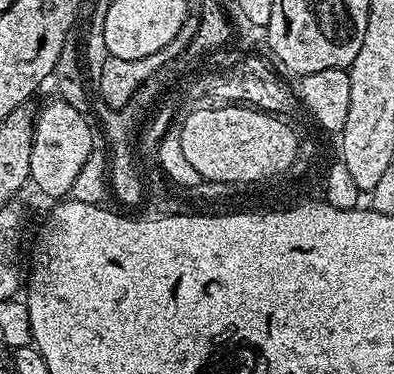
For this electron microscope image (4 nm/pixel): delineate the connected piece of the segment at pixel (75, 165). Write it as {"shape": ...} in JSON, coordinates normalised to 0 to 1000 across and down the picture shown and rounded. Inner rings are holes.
{"shape":[[[137,262],[107,299],[91,302],[74,476],[81,500],[94,500],[109,521],[165,529],[175,524],[180,497],[190,497],[190,473],[201,455],[211,455],[211,433],[221,433],[241,390],[236,342],[216,324],[216,305],[208,291],[180,283],[152,262]]]}

